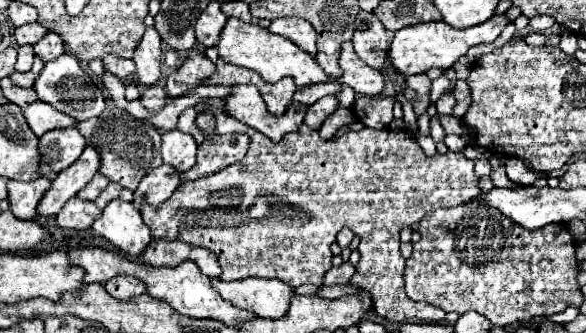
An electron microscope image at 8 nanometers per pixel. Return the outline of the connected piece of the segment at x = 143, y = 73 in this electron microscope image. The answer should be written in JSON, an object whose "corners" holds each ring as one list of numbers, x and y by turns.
{"corners":[[146,27,146,33,132,61,136,63,136,83,138,85,154,85,160,79,162,45,160,45,158,31,154,27]]}

